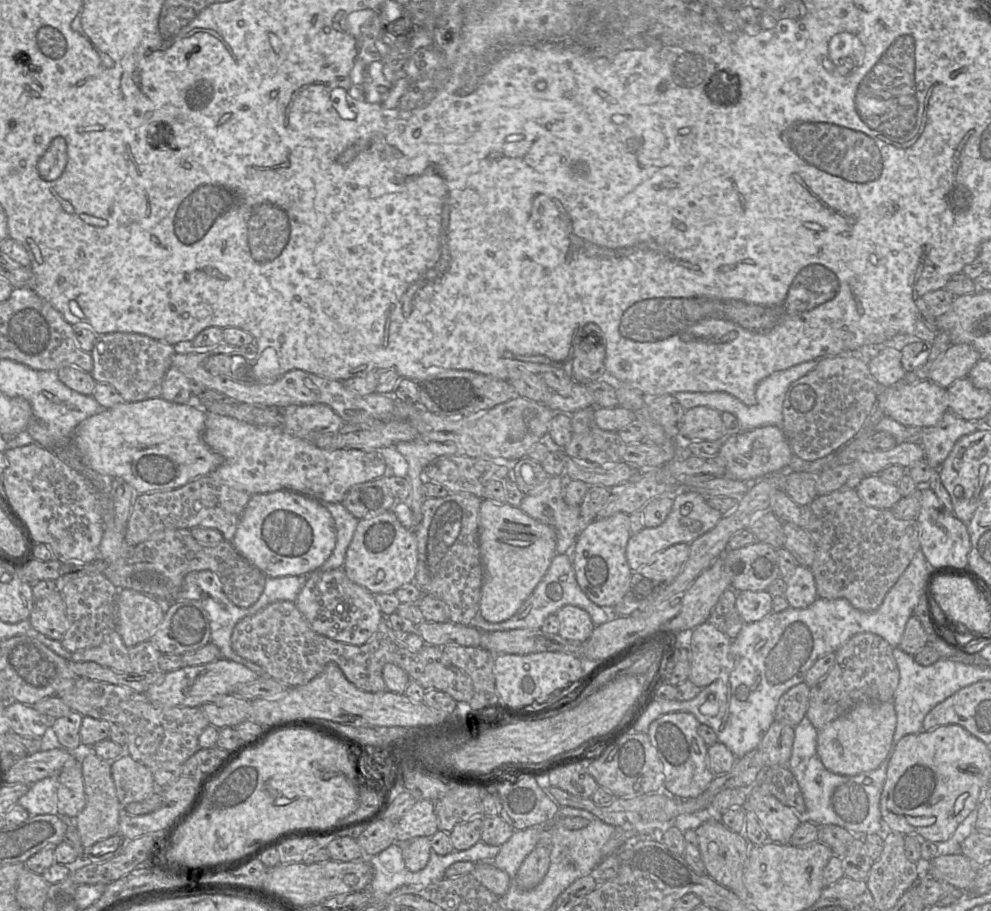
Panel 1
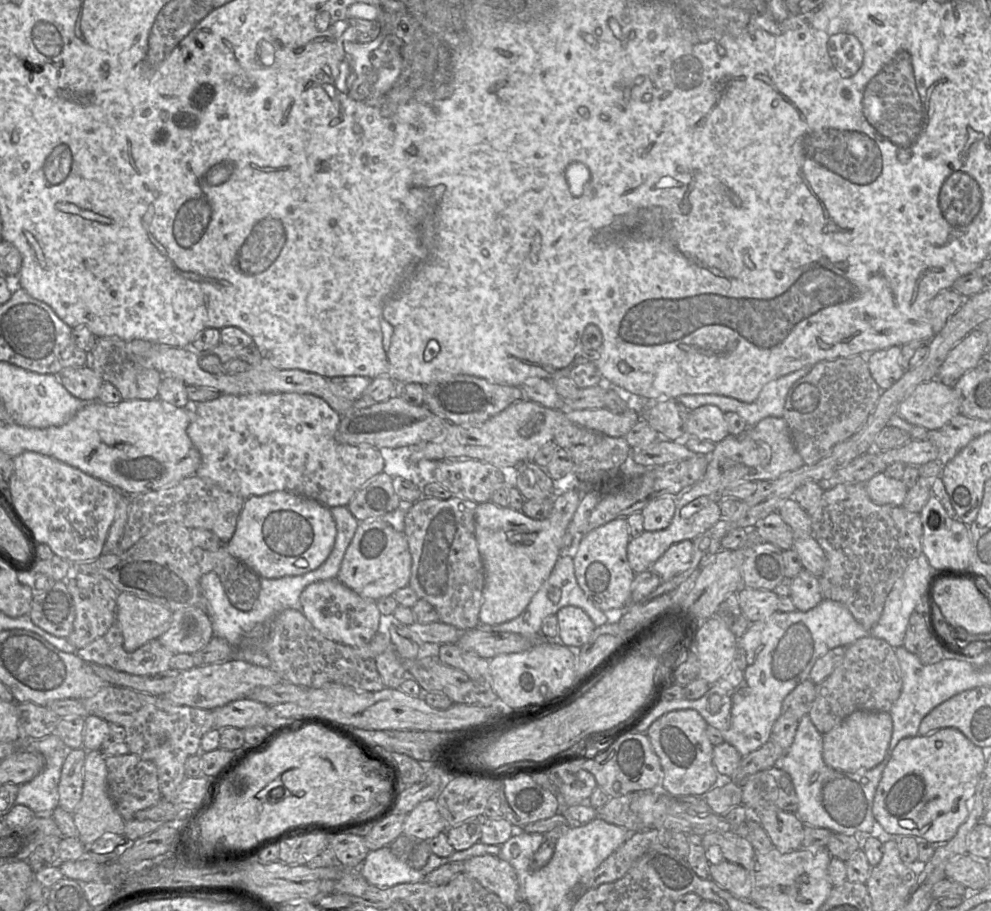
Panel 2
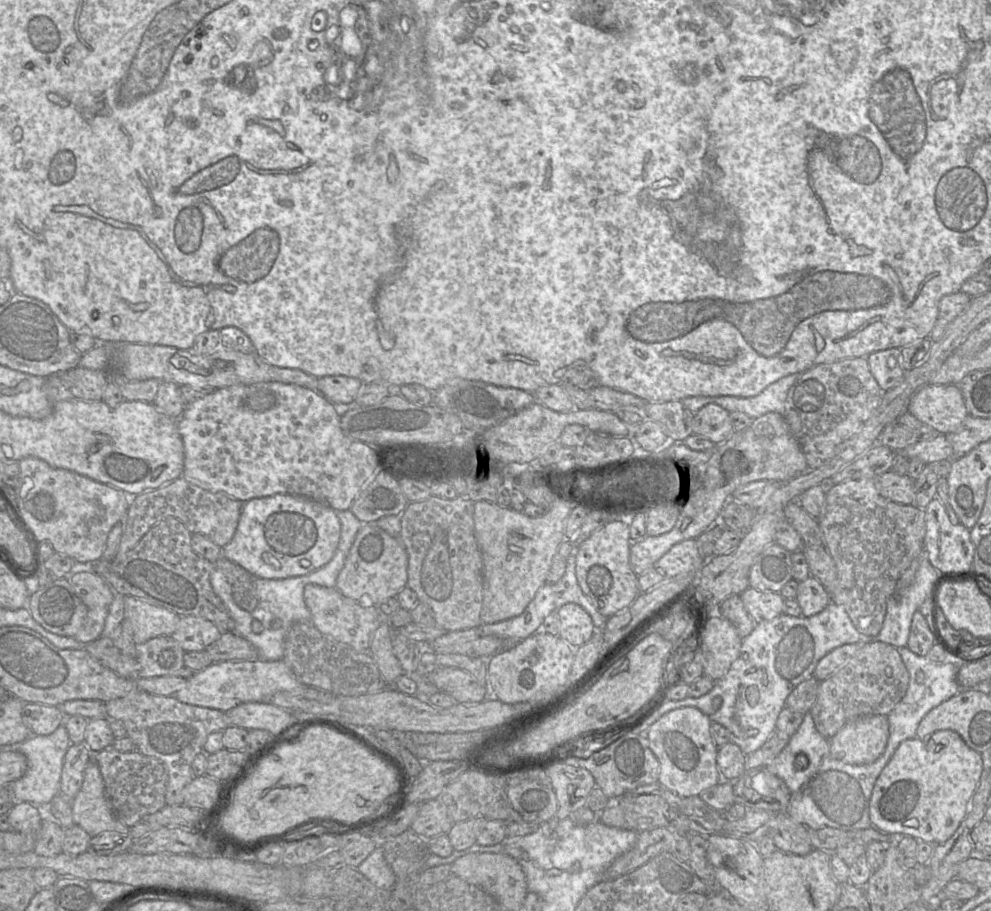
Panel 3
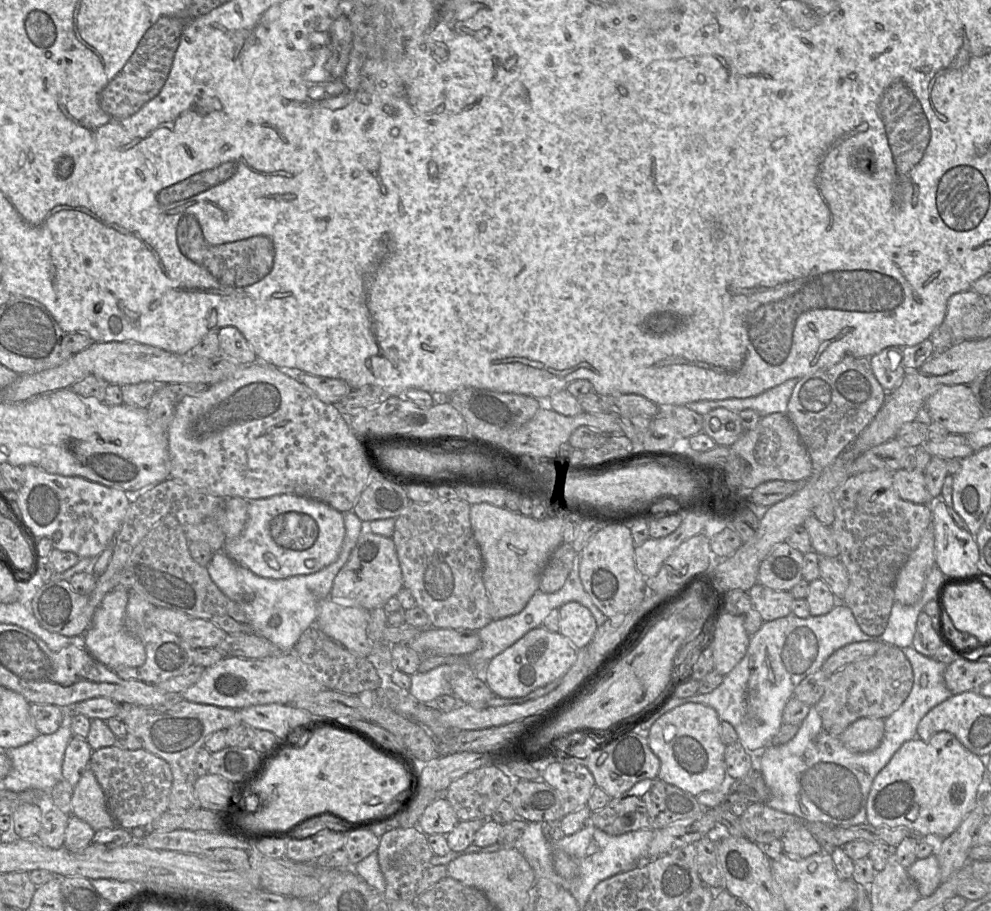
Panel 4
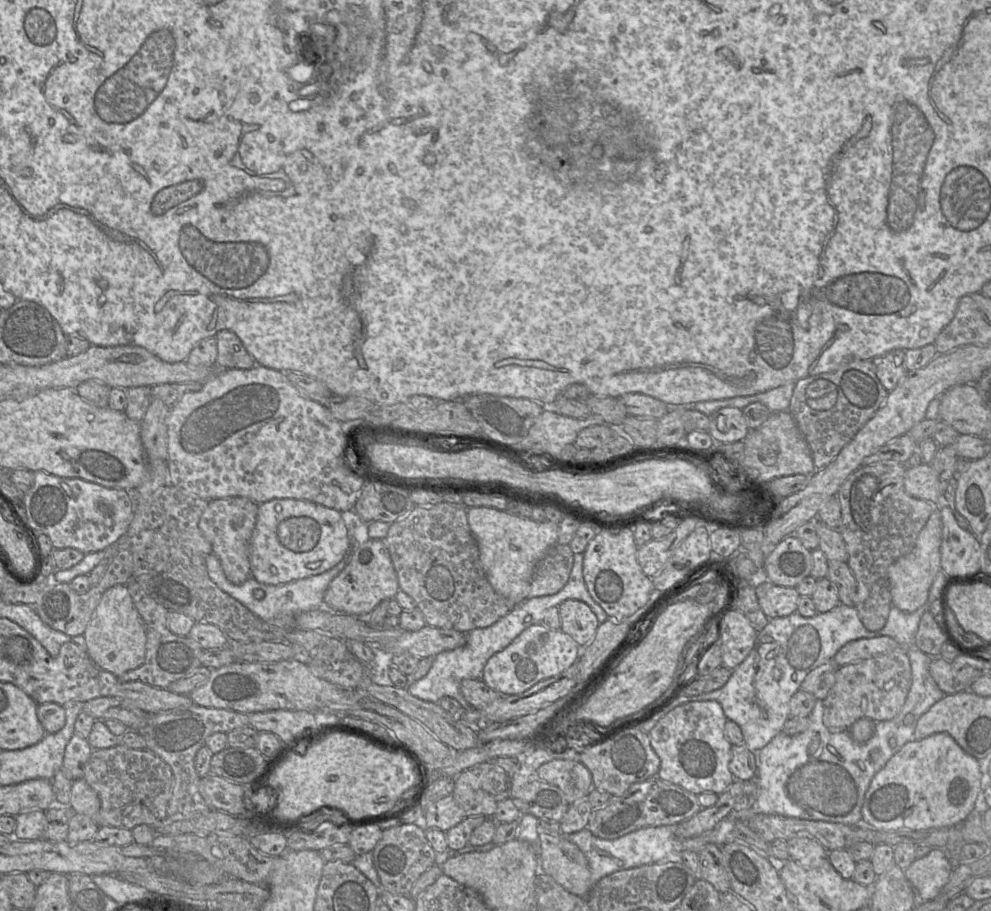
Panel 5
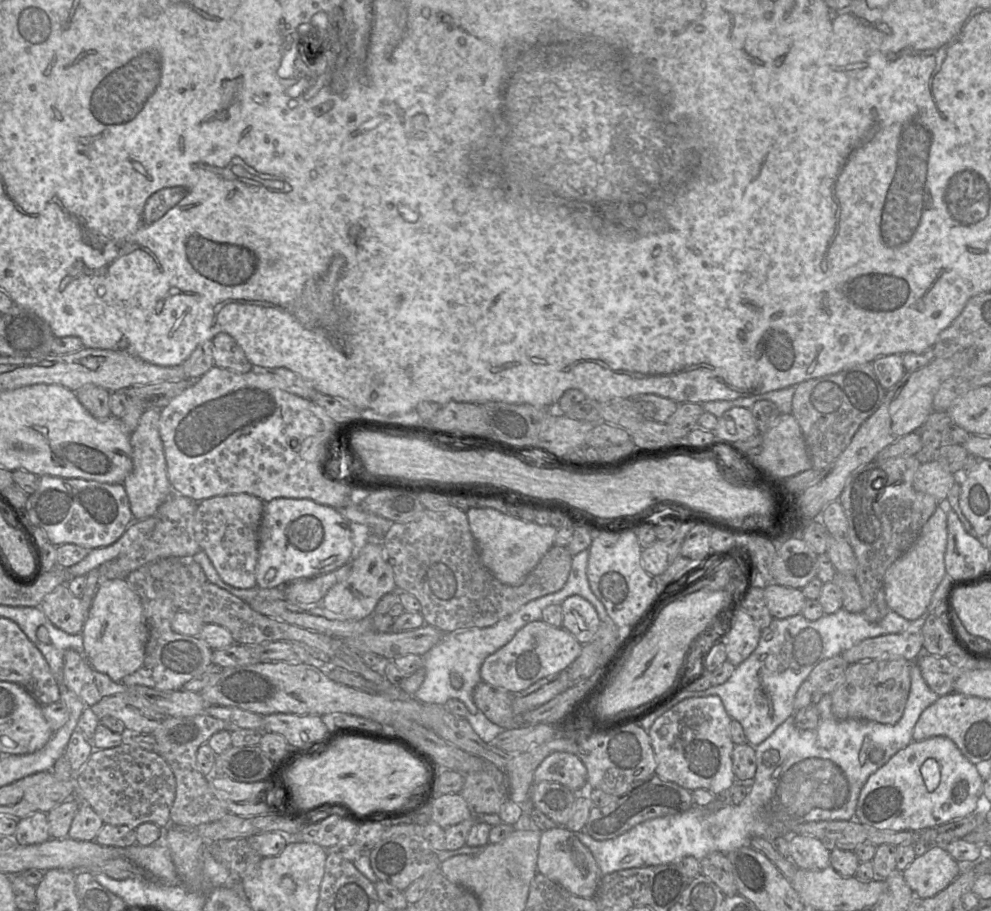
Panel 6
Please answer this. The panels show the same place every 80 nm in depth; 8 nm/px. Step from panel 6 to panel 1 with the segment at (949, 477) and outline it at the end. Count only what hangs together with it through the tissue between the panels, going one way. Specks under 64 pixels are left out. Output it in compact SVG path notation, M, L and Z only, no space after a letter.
M878 474L867 475L856 491L867 506L878 509L891 509L902 498L898 484L884 481Z

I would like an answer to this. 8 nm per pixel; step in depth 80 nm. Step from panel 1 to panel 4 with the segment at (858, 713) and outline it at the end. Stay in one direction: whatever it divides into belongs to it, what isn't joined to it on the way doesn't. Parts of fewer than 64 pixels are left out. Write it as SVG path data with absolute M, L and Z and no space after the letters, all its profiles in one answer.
M863 717L851 723L838 737L851 751L870 752L876 749L884 736L884 719Z

